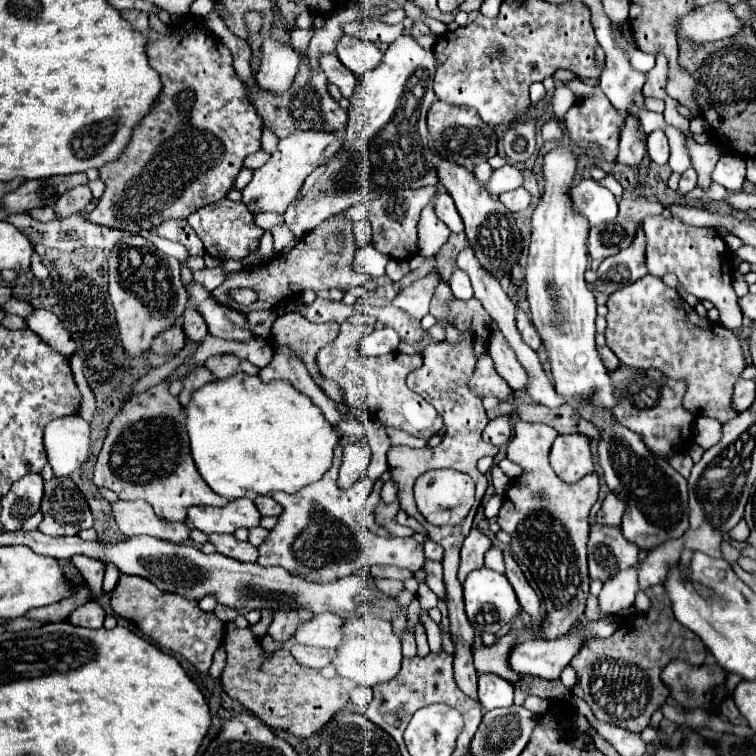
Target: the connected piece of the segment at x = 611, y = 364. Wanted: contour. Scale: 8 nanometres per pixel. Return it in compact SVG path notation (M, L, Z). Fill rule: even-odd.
M605 345L605 347L597 347L597 351L601 353L601 361L603 361L603 365L609 369L609 371L617 371L617 367L621 367L621 363L619 363L619 359L615 357L615 353Z

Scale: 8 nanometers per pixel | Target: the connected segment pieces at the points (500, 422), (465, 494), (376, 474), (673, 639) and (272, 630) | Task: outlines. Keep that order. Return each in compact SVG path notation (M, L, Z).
M501 415L493 421L489 421L489 425L485 427L482 435L484 441L489 441L497 447L505 445L511 439L511 417L509 415Z
M453 469L427 471L415 481L417 507L431 525L459 525L472 508L475 497L477 497L477 485L473 477L461 471L453 471Z
M379 421L367 423L367 441L371 447L371 465L367 471L367 477L371 481L377 481L389 467L387 467L387 451L389 451L389 437L385 433L385 427L379 425Z
M653 585L645 595L653 605L647 613L621 619L611 637L589 641L589 645L571 661L571 667L577 673L573 695L587 701L597 719L633 733L641 733L649 725L655 707L661 707L671 693L661 681L661 671L671 661L685 661L693 667L699 667L705 661L703 641L673 617L667 589L663 585Z
M307 607L287 609L287 611L273 611L273 621L269 625L269 635L281 643L289 641L301 621L307 621L307 617L313 615Z

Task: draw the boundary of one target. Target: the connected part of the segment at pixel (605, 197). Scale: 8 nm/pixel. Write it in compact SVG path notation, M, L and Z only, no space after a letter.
M583 177L571 187L569 199L573 201L573 209L589 221L589 227L613 221L613 217L617 217L615 195L591 177Z

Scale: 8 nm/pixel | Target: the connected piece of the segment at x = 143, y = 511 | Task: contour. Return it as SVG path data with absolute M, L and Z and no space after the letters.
M115 501L111 503L111 511L119 531L125 537L151 535L171 543L183 543L189 539L189 529L185 523L163 521L145 501Z

